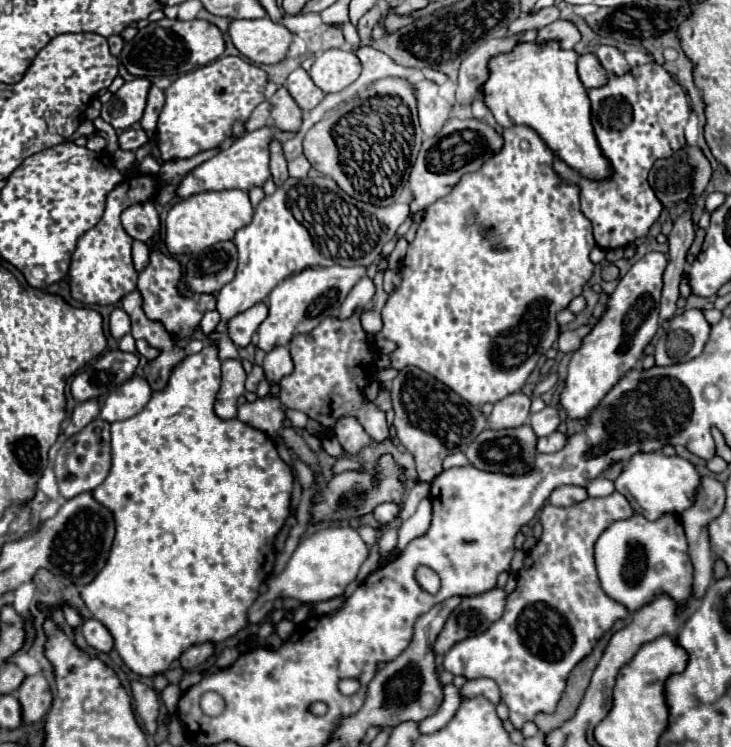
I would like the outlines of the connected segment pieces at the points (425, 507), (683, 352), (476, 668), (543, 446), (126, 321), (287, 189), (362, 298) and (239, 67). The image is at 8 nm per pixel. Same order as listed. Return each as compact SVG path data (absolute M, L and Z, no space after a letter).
M422 499L420 505L418 505L418 509L416 509L416 513L414 513L410 519L406 519L406 521L400 525L400 529L398 529L396 555L400 555L400 551L404 551L404 547L406 547L412 539L424 535L424 531L428 531L430 523L432 523L432 503L430 503L430 499Z
M700 309L676 315L666 329L662 347L656 347L656 365L674 365L698 357L710 337L710 323Z
M612 493L602 499L588 497L588 501L572 507L546 505L540 513L544 527L542 539L526 555L524 567L518 571L518 587L512 595L508 595L504 615L484 633L456 643L448 651L448 657L444 655L444 669L448 669L452 675L464 675L468 679L490 677L498 683L502 701L510 709L510 721L516 729L522 729L526 721L534 721L538 713L552 713L560 701L570 671L592 653L596 641L610 631L618 619L626 619L630 615L622 603L616 603L602 591L594 563L594 543L614 521L630 519L632 515L634 511L628 499L624 499L620 493Z
M560 431L548 435L548 437L542 437L538 441L538 453L554 453L554 451L560 451L560 447L564 447L564 443L568 441L568 437Z
M114 309L110 315L110 333L114 339L124 337L126 333L130 333L130 317L126 315L124 309Z
M288 177L272 195L266 195L258 203L252 223L236 231L238 271L234 281L224 285L218 293L216 311L220 313L220 323L208 335L208 343L216 343L218 359L238 359L238 347L228 337L228 321L256 303L262 303L288 275L308 267L362 265L368 275L374 277L382 259L382 247L394 237L408 215L410 209L406 203L392 203L388 207L362 203L344 193L330 177Z
M370 277L360 279L360 281L356 283L356 287L348 293L346 301L342 303L342 307L340 307L340 319L350 317L356 309L366 309L366 307L370 307L374 293L376 293L374 281L372 281Z
M220 57L210 65L198 67L178 77L164 93L166 103L158 119L158 147L164 161L194 157L200 151L218 147L232 135L230 127L236 119L246 121L250 113L266 99L264 87L268 75L242 57Z

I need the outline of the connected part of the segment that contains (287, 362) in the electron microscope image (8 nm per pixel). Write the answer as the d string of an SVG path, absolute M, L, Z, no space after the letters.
M274 347L266 357L264 357L264 363L262 363L262 369L266 373L266 377L272 381L280 381L284 375L292 373L294 365L292 365L292 359L290 359L290 353L288 353L288 347Z

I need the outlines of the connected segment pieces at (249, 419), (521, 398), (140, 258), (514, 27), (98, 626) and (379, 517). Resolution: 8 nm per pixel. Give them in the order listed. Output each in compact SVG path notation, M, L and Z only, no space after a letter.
M272 395L264 397L264 399L256 399L254 403L244 403L238 407L238 417L242 423L264 431L266 435L276 435L282 429L282 421L284 421L284 411L278 399L274 399Z
M522 391L512 393L498 401L488 417L490 429L510 429L520 427L528 421L530 415L530 397Z
M134 241L132 245L132 259L134 259L134 267L136 271L142 271L148 265L148 247L140 241Z
M554 5L546 7L546 9L540 9L540 11L534 11L534 13L520 15L516 21L510 23L508 35L518 33L518 31L528 31L528 29L542 29L542 27L550 25L552 21L556 21L558 17L560 17L560 9L554 7Z
M88 619L82 625L82 633L86 637L86 643L90 647L94 647L100 653L110 653L114 647L112 635L108 633L108 629L98 621L98 619Z
M382 503L382 505L378 505L376 509L374 509L374 519L384 527L384 525L390 525L394 519L396 519L396 515L400 513L400 507L396 505L396 503Z

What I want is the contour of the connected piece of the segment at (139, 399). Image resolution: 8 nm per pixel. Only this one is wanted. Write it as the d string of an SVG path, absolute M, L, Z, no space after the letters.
M132 377L108 395L108 399L102 405L100 417L108 423L130 419L144 409L148 399L152 399L152 393L154 391L144 377Z

